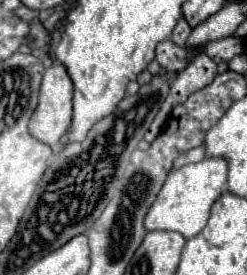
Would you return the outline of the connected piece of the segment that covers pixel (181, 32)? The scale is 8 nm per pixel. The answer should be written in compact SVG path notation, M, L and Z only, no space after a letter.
M180 19L178 21L178 25L174 27L174 31L172 31L172 41L178 45L178 47L184 47L186 49L186 43L188 43L188 35L192 33L192 29L190 29L190 25L184 21L184 19Z

